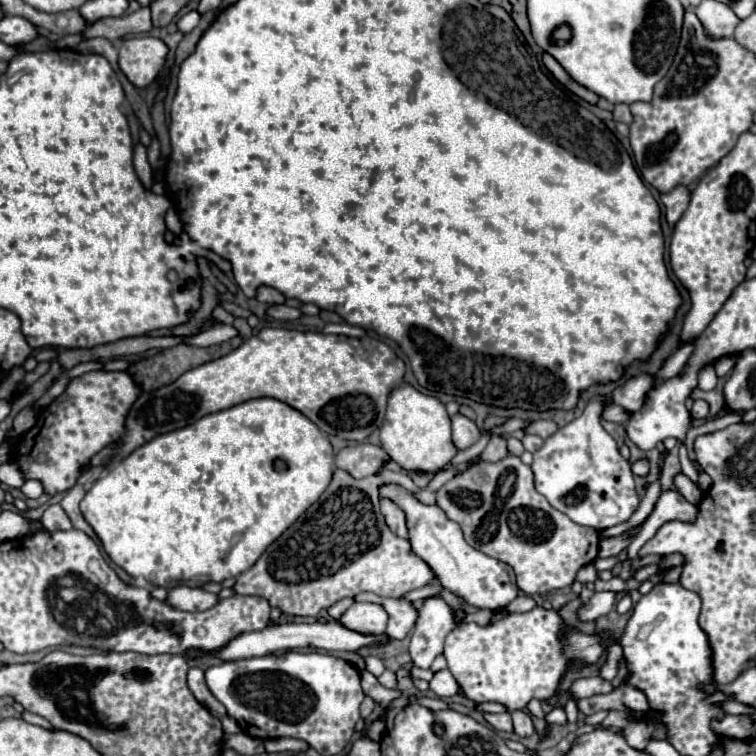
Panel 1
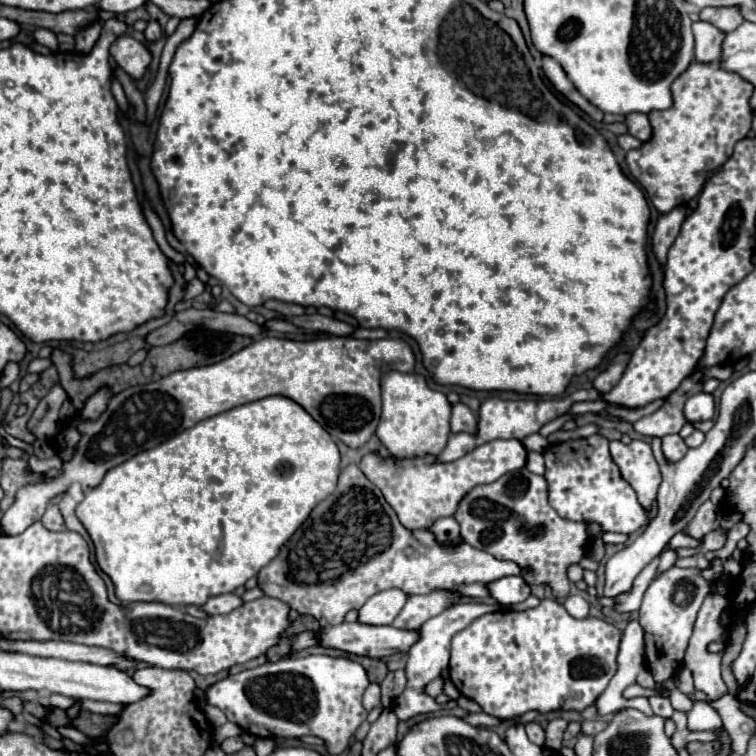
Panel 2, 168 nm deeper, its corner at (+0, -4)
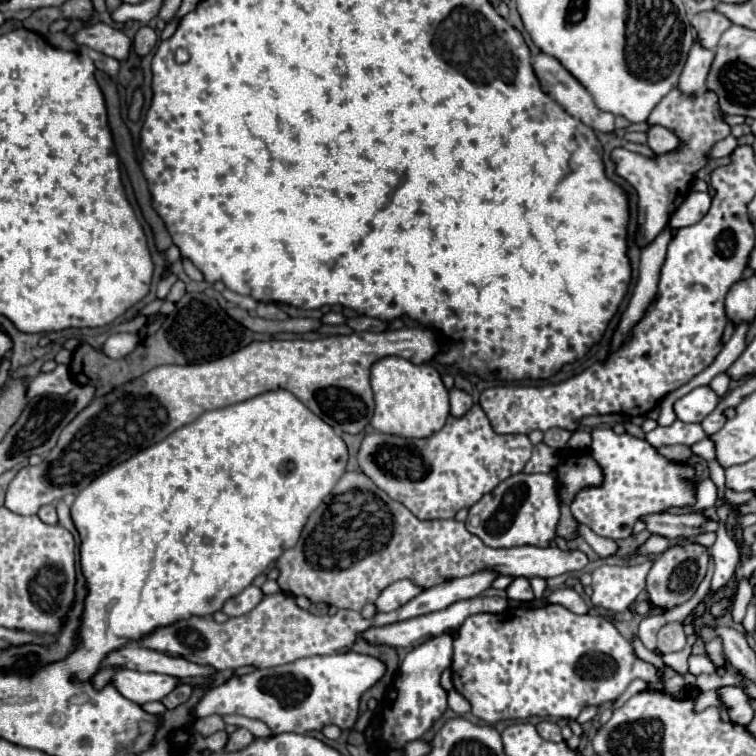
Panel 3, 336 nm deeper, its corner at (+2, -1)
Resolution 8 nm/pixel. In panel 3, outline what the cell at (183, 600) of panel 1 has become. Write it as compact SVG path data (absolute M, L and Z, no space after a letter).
M247 586L243 592L239 592L237 596L229 598L225 604L223 604L223 612L227 616L241 616L241 614L247 614L249 610L253 610L259 602L261 602L263 594L259 588L255 586Z

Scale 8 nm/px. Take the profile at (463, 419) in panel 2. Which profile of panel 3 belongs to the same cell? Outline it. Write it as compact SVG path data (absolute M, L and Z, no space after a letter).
M453 388L449 396L451 396L451 416L455 416L455 418L465 416L469 412L469 408L473 406L471 396L467 392L463 392L463 390Z

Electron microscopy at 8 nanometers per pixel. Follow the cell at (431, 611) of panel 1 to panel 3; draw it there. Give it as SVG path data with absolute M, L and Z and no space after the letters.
M439 634L421 646L415 646L399 666L395 676L395 704L391 708L391 718L383 720L381 744L387 748L401 748L405 742L421 738L433 722L447 710L447 692L439 686L441 672L451 666L451 634Z

